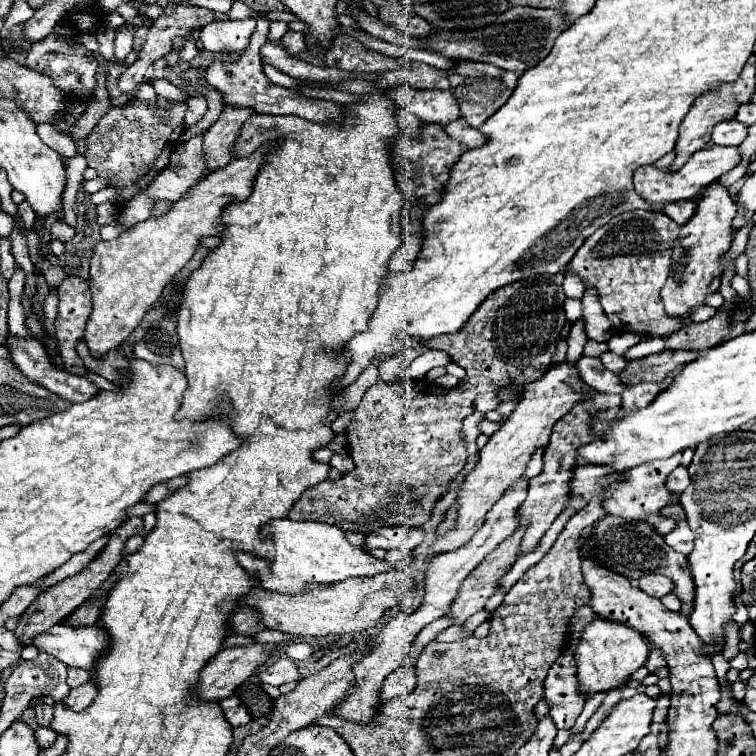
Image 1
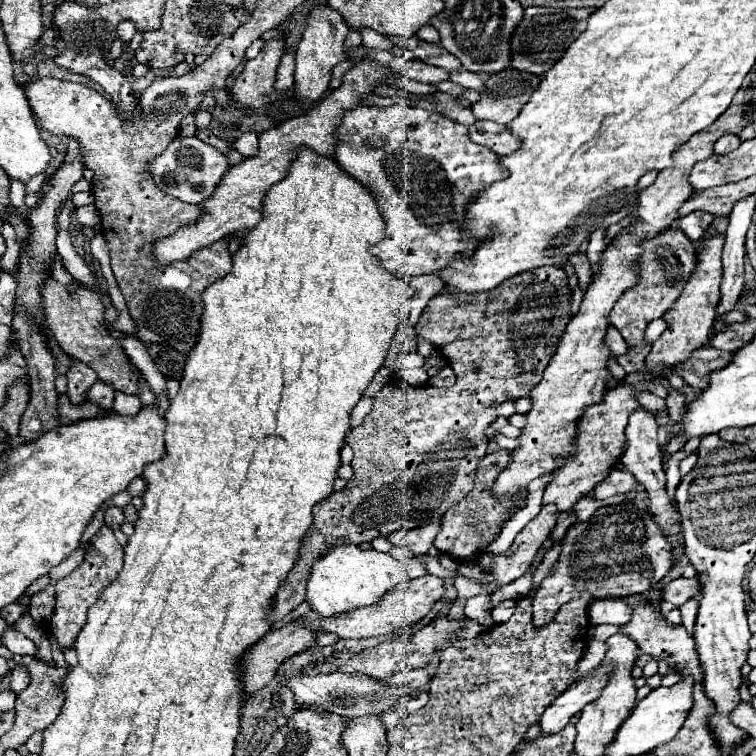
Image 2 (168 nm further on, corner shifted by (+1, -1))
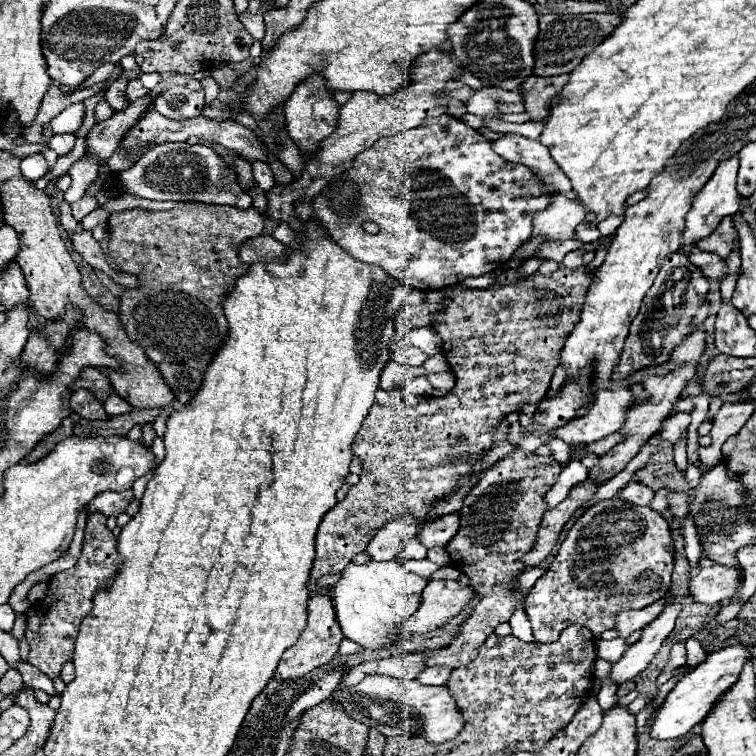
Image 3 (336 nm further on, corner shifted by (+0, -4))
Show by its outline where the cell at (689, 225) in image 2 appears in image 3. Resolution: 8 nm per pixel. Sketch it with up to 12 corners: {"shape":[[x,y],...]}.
{"shape":[[729,216],[713,234],[695,246],[725,258],[731,252],[737,230]]}

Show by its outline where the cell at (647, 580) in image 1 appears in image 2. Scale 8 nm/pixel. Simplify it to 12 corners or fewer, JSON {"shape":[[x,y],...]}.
{"shape":[[678,577],[664,585],[662,599],[682,607],[700,593],[700,581]]}

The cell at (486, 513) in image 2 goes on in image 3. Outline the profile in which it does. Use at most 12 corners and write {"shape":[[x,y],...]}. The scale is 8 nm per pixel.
{"shape":[[513,450],[487,468],[447,544],[475,608],[425,668],[457,668],[517,606],[561,466]]}

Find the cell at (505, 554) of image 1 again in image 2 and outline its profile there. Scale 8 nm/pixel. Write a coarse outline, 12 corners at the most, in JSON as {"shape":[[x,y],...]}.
{"shape":[[546,505],[514,539],[512,547],[478,565],[492,567],[494,583],[522,577],[558,521]]}

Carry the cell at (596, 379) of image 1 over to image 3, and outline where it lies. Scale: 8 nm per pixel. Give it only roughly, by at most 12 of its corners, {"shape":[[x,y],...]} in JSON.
{"shape":[[671,412],[663,420],[659,436],[669,442],[677,442],[691,416],[685,412]]}

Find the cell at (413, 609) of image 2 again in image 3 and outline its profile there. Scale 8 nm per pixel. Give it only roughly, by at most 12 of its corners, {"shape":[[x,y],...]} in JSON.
{"shape":[[429,580],[409,636],[435,630],[459,614],[473,596],[455,580]]}

